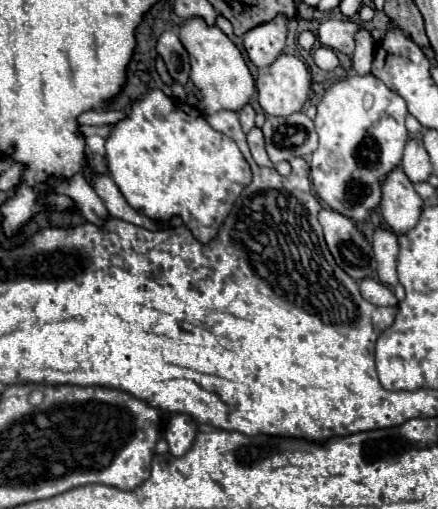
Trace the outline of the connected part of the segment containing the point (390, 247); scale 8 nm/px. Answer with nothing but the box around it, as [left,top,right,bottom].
[373,229,399,287]

